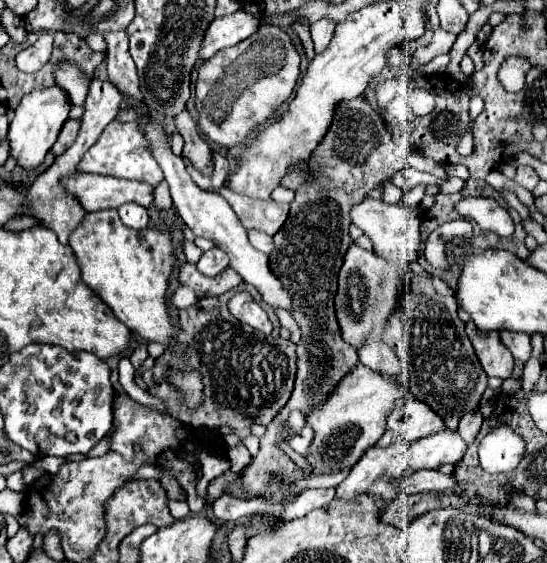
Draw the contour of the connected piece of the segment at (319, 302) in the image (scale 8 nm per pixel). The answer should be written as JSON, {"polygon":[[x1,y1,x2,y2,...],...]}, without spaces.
{"polygon":[[364,96,340,104,328,132,324,134,324,140,320,140,316,152,312,152,310,164,316,170,316,180,296,190,296,198,290,204,290,216,274,236,274,250,270,252,268,264,272,272,280,276,284,288,292,292,290,314,298,322,302,338,296,350,298,376,294,392,288,404,272,420,272,424,266,426,266,434,260,438,260,452,244,470,242,482,250,494,262,494,270,480,270,474,278,474,282,478,282,488,274,494,272,502,280,502,286,488,294,480,306,478,298,466,284,452,280,452,278,442,282,442,282,426,292,410,300,410,306,418,314,404,322,404,334,392,336,384,358,364,356,348,352,348,352,344,344,342,340,336,340,324,336,320,334,308,334,296,338,288,336,280,344,252,352,242,348,234,348,210,358,204,370,190,380,186,382,180,402,170,400,166,406,166,404,158,392,156,392,150,394,144,380,114,366,102]]}

